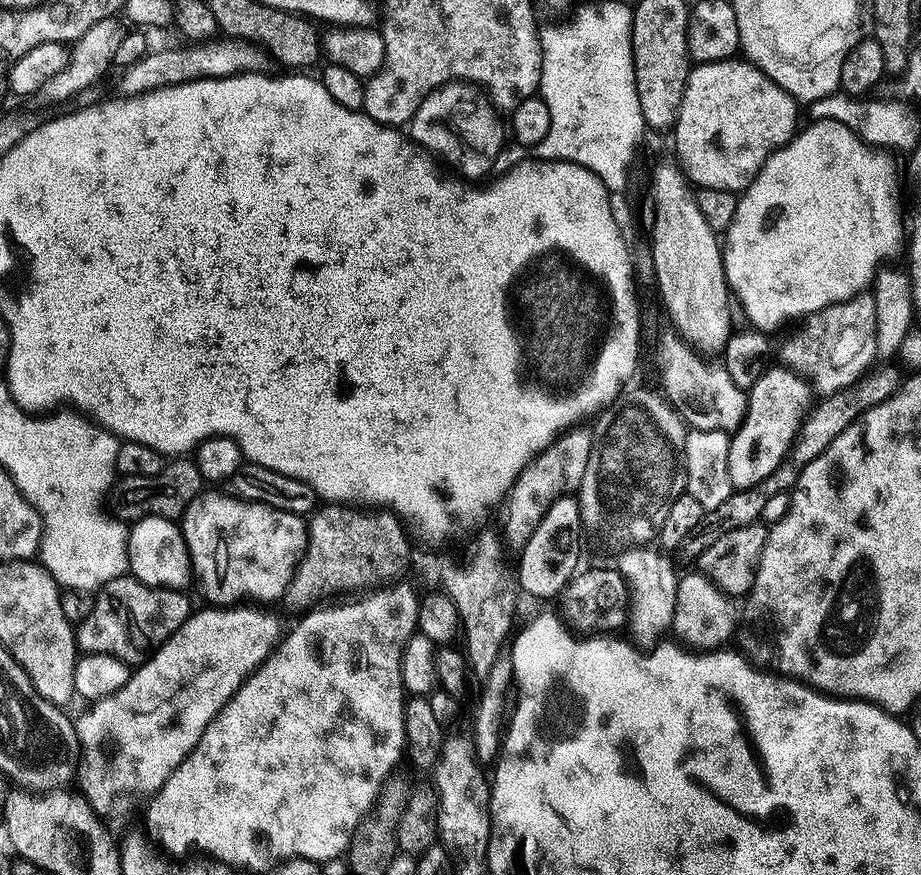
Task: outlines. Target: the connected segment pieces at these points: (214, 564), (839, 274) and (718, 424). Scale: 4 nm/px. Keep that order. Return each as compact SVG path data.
M201 491L179 521L192 559L194 580L212 606L232 606L245 598L272 602L285 595L308 544L304 516L274 506L242 500L235 494Z
M814 120L804 125L786 146L782 146L762 166L762 170L750 182L750 186L739 193L734 210L734 222L730 222L728 231L722 240L724 254L724 277L728 283L731 295L746 310L748 324L753 329L765 334L772 334L775 328L783 326L787 320L799 321L812 312L822 310L831 304L848 300L851 296L867 289L871 285L877 268L881 265L880 256L888 255L892 247L902 240L902 216L900 220L900 204L896 201L896 176L888 166L888 160L883 151L873 150L860 137L854 135L842 122L833 120Z
M675 331L664 332L656 340L656 368L660 371L660 384L663 395L669 404L680 414L689 429L722 430L729 434L736 431L744 422L748 409L745 389L739 388L734 378L728 376L719 359L707 360Z

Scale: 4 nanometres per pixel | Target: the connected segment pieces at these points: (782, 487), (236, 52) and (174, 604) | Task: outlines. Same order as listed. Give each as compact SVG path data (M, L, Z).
M896 362L880 363L869 368L850 386L837 392L827 393L822 399L819 399L808 412L808 416L796 436L796 443L793 444L792 451L778 466L778 470L774 470L774 474L770 474L770 478L762 478L762 482L750 486L747 490L734 490L730 494L730 498L726 498L726 502L722 502L722 506L711 509L705 515L704 522L698 529L699 534L691 537L691 547L694 546L696 550L702 550L706 546L710 546L717 536L726 534L730 530L738 530L738 526L757 523L761 519L766 502L774 494L791 493L802 474L802 470L806 470L806 466L810 466L810 462L814 462L814 458L818 458L818 454L822 454L822 450L826 450L824 440L834 442L834 438L838 438L838 434L842 434L842 430L846 430L846 426L850 426L862 414L866 414L866 410L886 402L886 398L899 392L902 387L899 366L892 364Z
M216 38L211 42L200 42L193 46L184 46L188 48L164 48L161 52L156 50L149 51L147 56L143 56L138 62L134 62L129 68L123 69L120 75L120 92L121 97L136 97L144 93L154 92L159 88L169 88L178 86L186 82L195 80L205 80L206 78L222 78L223 76L237 76L239 72L256 70L261 67L261 53L253 47L247 46L243 41L231 38Z
M131 574L114 578L95 593L89 617L75 629L77 649L81 653L110 654L130 666L139 666L192 615L194 605L188 601L188 594L178 588L146 586Z

